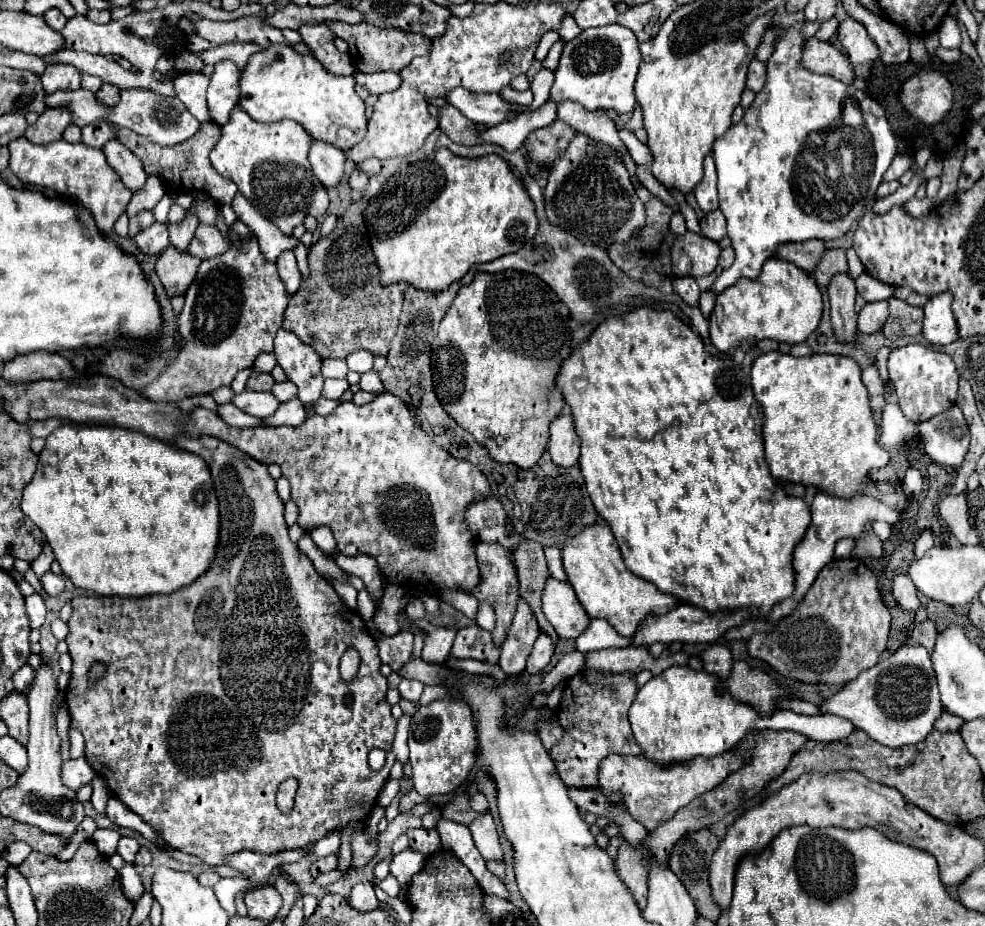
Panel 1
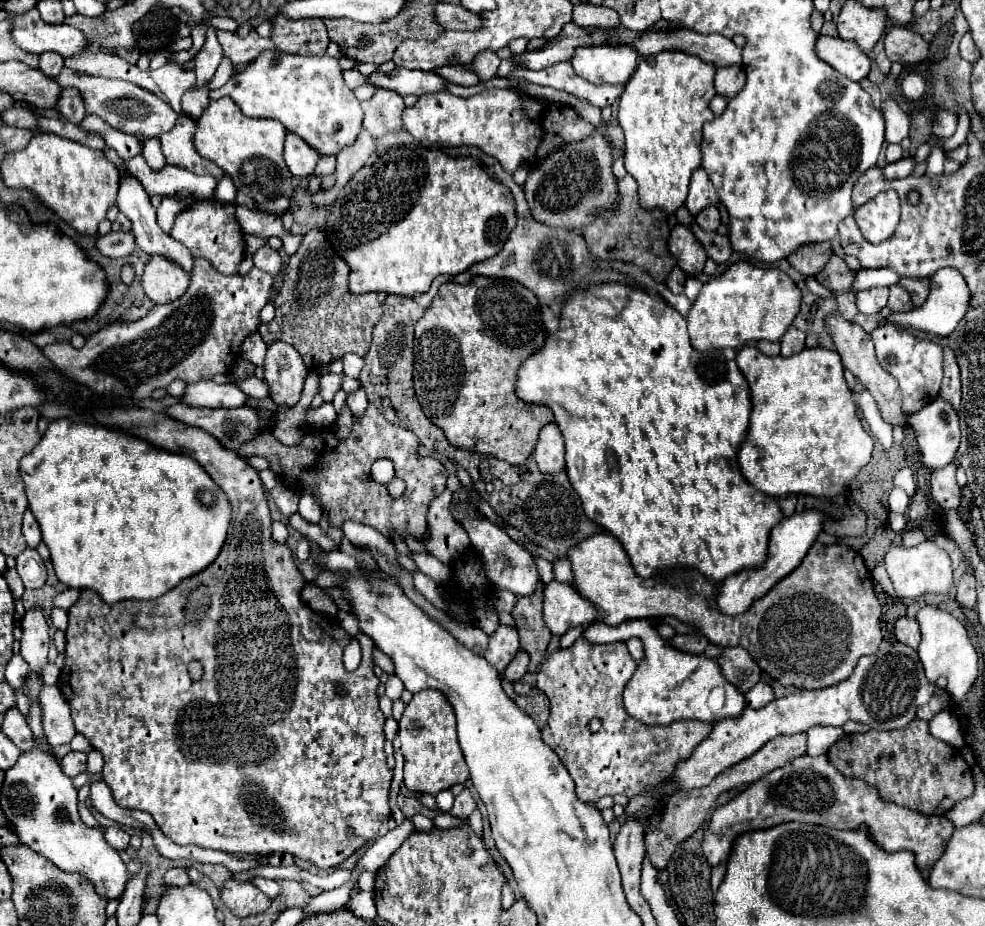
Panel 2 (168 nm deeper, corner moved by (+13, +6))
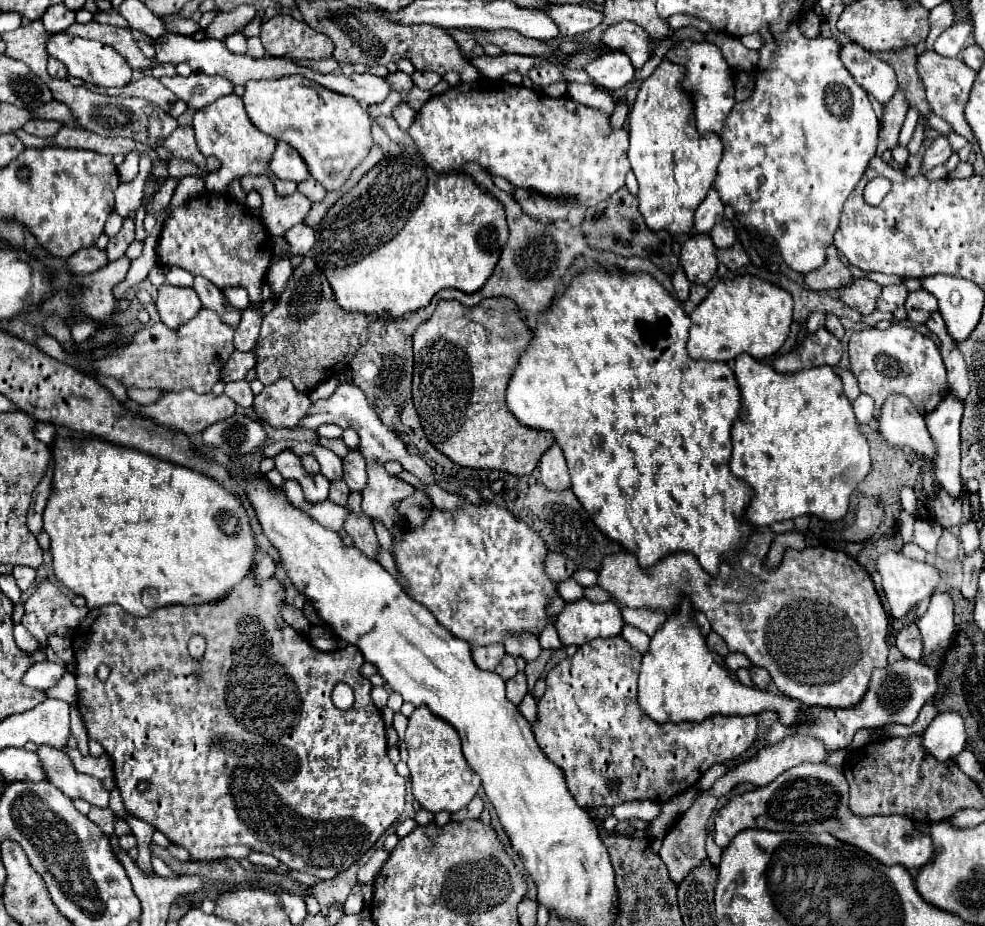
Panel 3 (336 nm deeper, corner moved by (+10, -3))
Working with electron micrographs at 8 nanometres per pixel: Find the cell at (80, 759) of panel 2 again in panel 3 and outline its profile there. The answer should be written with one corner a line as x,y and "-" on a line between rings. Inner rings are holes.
63,747
63,751
71,757
75,769
79,773
85,773
85,775
91,775
91,777
97,777
97,779
113,777
113,763
107,757
107,753
103,753
99,757
91,757
91,755
83,757
77,749
71,749
71,747

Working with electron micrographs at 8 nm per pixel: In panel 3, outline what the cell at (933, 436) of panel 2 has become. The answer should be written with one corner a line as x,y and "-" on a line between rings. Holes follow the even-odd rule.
947,395
943,403
939,403
939,407
935,407
935,411
931,411
925,417
927,429
937,445
937,457
935,457
937,481
955,499
959,499
963,493
963,479
959,475
961,415
963,415
963,401
955,399
955,395

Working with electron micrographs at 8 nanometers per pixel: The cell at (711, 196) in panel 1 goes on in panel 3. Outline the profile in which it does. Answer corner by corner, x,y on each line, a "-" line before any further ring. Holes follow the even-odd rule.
711,189
695,211
695,229
699,233
709,233
711,227
715,227
715,223
719,223
721,219
723,219
723,203
719,199
719,193

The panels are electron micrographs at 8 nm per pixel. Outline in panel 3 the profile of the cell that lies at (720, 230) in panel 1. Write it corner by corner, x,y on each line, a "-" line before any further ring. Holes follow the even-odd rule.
723,219
713,227
713,231
709,235
711,235
711,239
713,239
717,249
727,249
737,241
739,231
737,231
737,225
733,225
731,221

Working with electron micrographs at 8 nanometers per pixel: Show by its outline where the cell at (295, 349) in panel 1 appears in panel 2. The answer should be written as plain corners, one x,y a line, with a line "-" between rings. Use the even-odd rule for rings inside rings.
274,342
268,346
264,370
264,380
270,386
270,398
278,406
294,406
300,400
304,380
308,376
308,368
304,366
300,352
286,342

